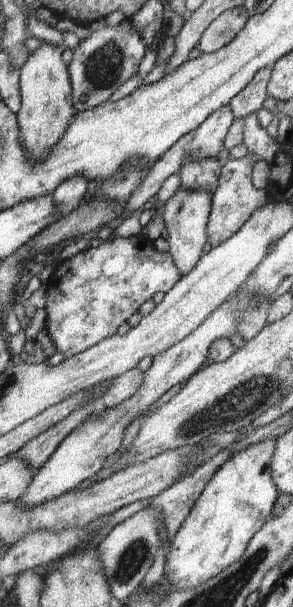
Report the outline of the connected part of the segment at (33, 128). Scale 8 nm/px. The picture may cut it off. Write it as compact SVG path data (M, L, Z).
M43 44L30 54L24 66L19 70L19 91L21 94L21 109L16 113L20 129L20 138L23 149L31 158L45 158L51 148L64 136L72 117L76 111L73 109L72 89L68 67L64 63L63 49L53 45Z

